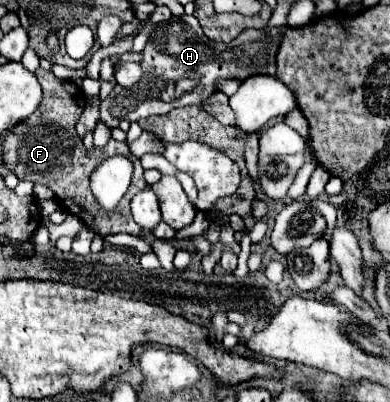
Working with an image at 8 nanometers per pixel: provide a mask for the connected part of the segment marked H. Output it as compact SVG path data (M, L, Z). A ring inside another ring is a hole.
M173 16L167 22L155 24L149 42L141 54L141 80L131 88L115 86L107 100L101 102L99 118L109 126L117 128L121 120L139 120L153 114L167 114L175 108L201 104L215 92L217 80L237 78L247 80L255 74L275 76L275 54L281 42L281 28L241 32L237 40L229 44L217 44L209 40L195 16Z

